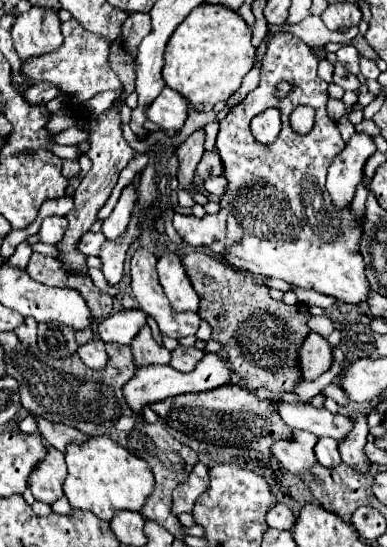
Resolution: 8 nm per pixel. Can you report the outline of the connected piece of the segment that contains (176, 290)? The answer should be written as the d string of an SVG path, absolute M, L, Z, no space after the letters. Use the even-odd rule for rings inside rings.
M166 253L158 259L158 277L160 285L170 299L174 311L198 311L198 293L190 285L186 277L186 269L182 265L182 255Z

